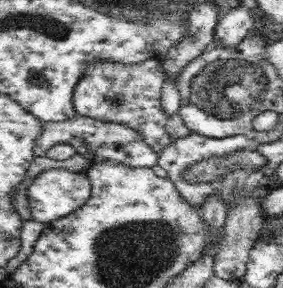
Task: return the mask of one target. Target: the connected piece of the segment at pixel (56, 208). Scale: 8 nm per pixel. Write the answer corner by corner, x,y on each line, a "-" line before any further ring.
48,168
32,180
27,191
28,203
33,221
51,223
69,216
83,206
91,196
91,183
86,172
69,171
65,168

